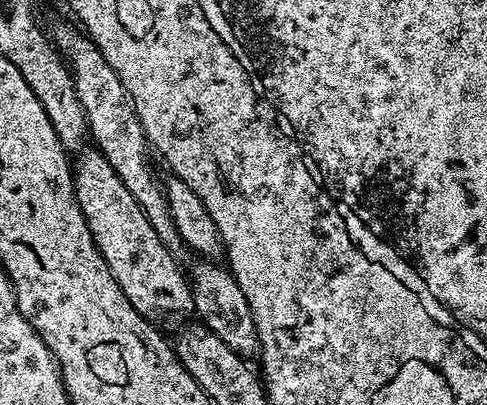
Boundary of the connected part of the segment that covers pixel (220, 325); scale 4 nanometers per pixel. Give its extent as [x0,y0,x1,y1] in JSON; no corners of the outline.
[190,260,260,359]

